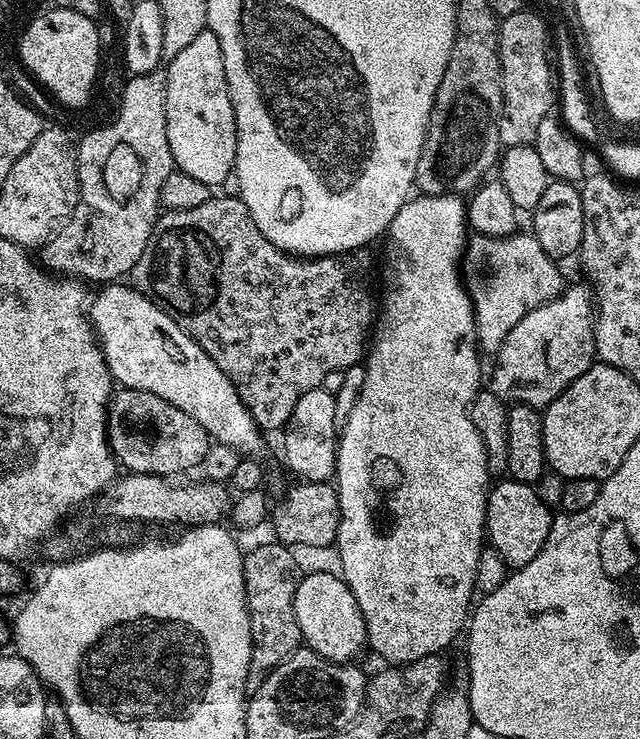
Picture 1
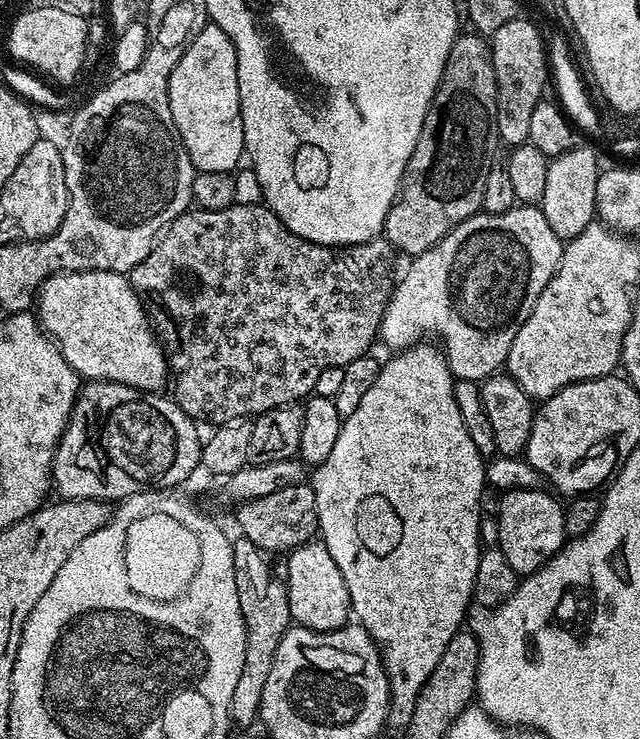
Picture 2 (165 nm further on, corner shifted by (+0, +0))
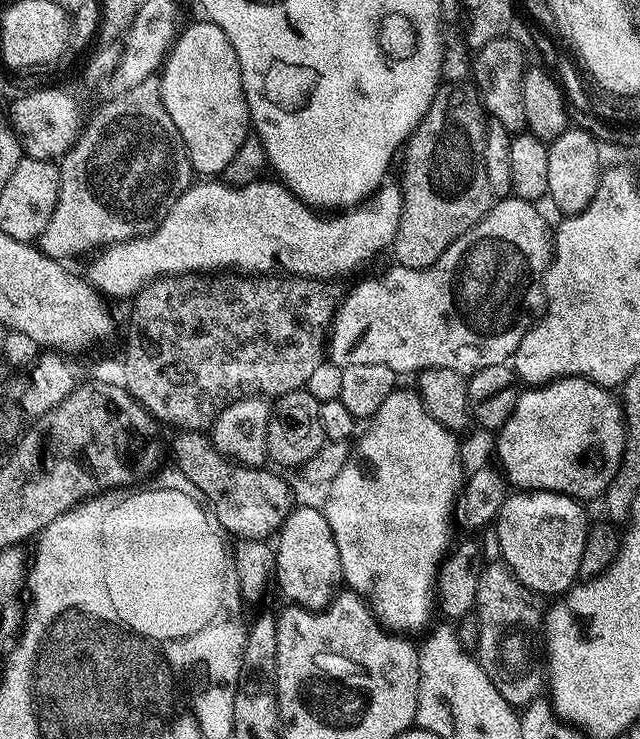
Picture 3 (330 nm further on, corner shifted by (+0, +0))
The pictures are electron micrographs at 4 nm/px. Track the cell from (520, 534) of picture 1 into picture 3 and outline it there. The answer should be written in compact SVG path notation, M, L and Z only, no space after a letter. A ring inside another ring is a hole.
M520 490L505 498L503 506L500 507L500 513L496 515L494 521L496 544L500 547L498 556L533 594L556 598L577 583L580 576L582 550L590 523L590 517L584 513L584 508L585 505L581 501L573 500L572 497L564 496L560 492Z

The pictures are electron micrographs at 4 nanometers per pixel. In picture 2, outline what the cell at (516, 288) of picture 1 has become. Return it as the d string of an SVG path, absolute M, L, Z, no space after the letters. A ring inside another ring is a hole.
M517 206L506 210L502 214L481 210L476 215L466 218L457 228L447 232L432 249L422 253L421 256L415 257L409 263L412 265L405 270L404 277L401 280L399 277L398 283L392 289L392 296L388 299L388 308L384 312L384 317L380 323L379 339L382 344L384 340L385 346L392 348L391 350L403 350L421 343L425 337L432 336L437 332L444 339L442 351L444 359L448 361L448 368L451 369L453 377L456 380L483 381L497 370L505 367L510 354L510 346L514 342L518 330L522 330L522 322L526 322L526 318L530 318L530 314L534 310L534 302L538 302L538 294L542 294L542 290L546 290L550 278L559 270L560 259L563 256L564 244L558 238L558 234L554 234L554 230L550 230L550 222L546 222L546 214L538 206Z

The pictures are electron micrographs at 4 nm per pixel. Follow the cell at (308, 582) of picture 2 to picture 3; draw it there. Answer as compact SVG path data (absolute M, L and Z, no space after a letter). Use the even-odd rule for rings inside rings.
M293 507L292 513L279 530L274 547L276 549L274 580L278 588L280 584L280 592L288 599L288 602L313 610L328 607L341 587L342 577L338 542L334 542L330 522L326 522L323 511L319 507Z

